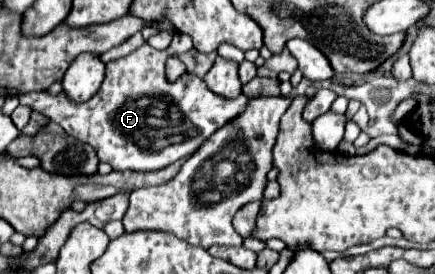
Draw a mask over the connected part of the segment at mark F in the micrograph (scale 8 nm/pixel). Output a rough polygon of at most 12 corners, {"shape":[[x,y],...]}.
{"shape":[[175,32],[105,66],[81,104],[63,92],[21,104],[91,144],[113,170],[155,172],[239,116],[167,58]]}

